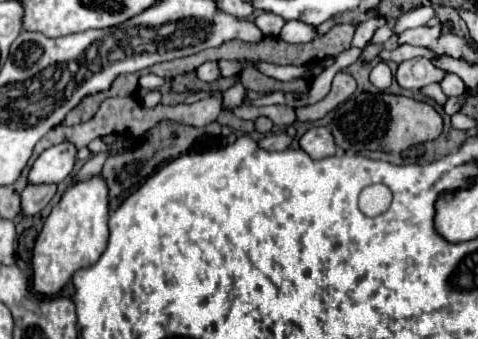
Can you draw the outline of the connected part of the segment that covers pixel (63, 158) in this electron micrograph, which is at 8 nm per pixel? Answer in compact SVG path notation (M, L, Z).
M62 142L62 144L48 148L34 162L34 166L28 174L28 182L30 184L42 184L42 182L58 184L58 182L62 182L74 170L76 152L78 150L70 142Z

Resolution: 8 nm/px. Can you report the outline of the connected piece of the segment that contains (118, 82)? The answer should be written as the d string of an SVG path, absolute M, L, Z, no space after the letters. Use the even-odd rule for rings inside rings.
M140 72L118 76L114 80L112 88L108 90L108 94L112 94L112 96L130 96L136 90L136 86L138 86L138 78L140 78Z

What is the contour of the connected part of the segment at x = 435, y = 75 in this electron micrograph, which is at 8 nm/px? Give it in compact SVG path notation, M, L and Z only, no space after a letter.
M412 58L398 64L396 80L402 88L422 88L432 82L440 82L444 70L436 68L428 58Z

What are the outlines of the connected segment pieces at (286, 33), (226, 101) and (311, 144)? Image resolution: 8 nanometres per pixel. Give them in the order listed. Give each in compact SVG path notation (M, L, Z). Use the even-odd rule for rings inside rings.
M292 20L292 22L286 22L280 36L286 42L310 42L316 38L316 28L312 24L302 24Z
M234 84L232 88L228 88L224 94L222 94L222 106L226 110L232 110L232 108L238 108L242 106L246 100L246 90L242 84Z
M316 126L316 128L310 128L300 138L300 148L306 150L314 160L320 160L320 158L328 158L336 152L336 142L328 128Z

